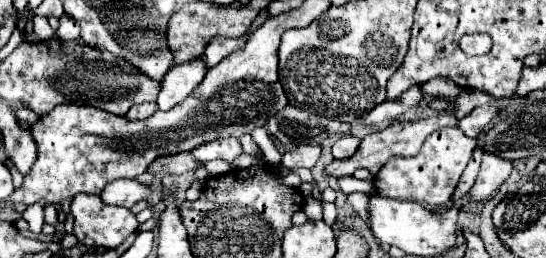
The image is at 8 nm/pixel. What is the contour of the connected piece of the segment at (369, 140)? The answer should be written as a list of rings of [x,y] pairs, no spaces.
[[[441,112],[441,114],[435,114],[435,116],[429,116],[429,118],[423,118],[423,120],[413,120],[413,122],[393,122],[389,124],[385,130],[381,132],[375,132],[375,134],[369,134],[361,140],[361,146],[359,150],[347,158],[347,160],[333,160],[325,170],[329,176],[353,176],[353,172],[357,168],[369,168],[371,174],[377,174],[379,168],[391,158],[391,156],[415,156],[417,150],[421,150],[425,138],[429,134],[433,134],[435,130],[441,130],[441,128],[447,128],[447,126],[459,126],[459,120],[453,116],[453,114],[447,114],[447,112]]]

